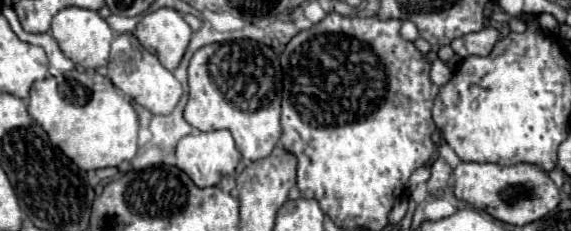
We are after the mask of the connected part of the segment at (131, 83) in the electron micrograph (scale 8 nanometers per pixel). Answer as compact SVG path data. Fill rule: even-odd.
M119 35L111 45L111 61L109 61L109 77L117 89L121 89L127 97L131 97L135 103L143 105L155 115L167 115L175 109L175 105L181 99L181 83L173 77L171 71L167 71L157 55L149 53L139 45L139 41L131 35Z

